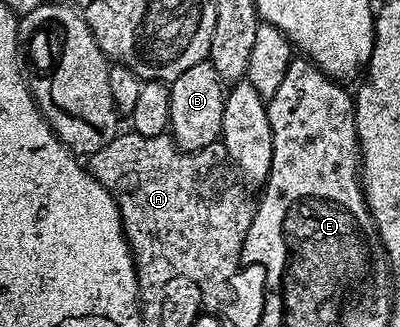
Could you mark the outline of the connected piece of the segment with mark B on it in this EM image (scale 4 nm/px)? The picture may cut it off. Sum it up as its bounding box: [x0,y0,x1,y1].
[169,60,225,153]

